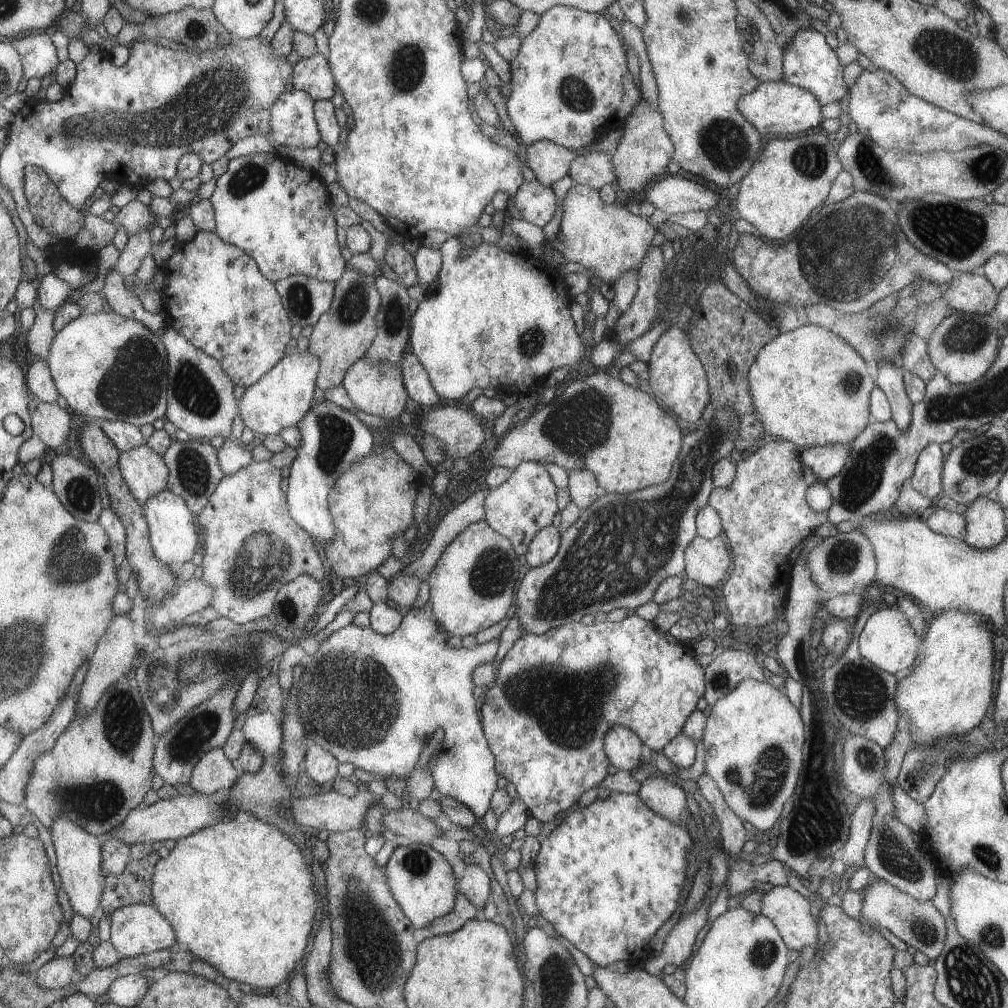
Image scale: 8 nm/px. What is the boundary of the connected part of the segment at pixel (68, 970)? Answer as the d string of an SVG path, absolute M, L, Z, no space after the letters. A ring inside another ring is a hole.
M73 956L53 957L36 971L35 977L43 990L65 988L77 979L75 968L77 964Z

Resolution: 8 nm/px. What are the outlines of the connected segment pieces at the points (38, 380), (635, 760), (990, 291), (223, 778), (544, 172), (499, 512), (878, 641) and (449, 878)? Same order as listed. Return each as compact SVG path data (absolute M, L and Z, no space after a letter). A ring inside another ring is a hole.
M40 358L34 362L28 368L26 378L29 390L37 401L57 402L59 400L59 388L55 384L47 360Z
M612 726L605 732L605 756L615 768L631 772L641 764L641 742L629 728Z
M955 273L948 289L940 296L946 306L955 312L990 314L997 304L997 290L979 273Z
M211 748L197 760L188 783L199 794L209 796L217 790L229 789L237 778L237 772L222 748Z
M540 140L526 146L525 155L526 166L531 168L537 182L550 187L568 174L569 164L578 154L553 141Z
M533 461L521 462L501 486L490 489L482 502L484 520L489 528L510 540L517 556L525 554L531 539L541 528L551 525L551 520L558 511L556 489L544 464Z
M895 604L887 605L882 610L877 610L871 614L857 638L859 654L881 670L894 675L895 672L909 668L913 664L913 660L917 660L917 636L911 626L909 620L905 618L905 614L901 612Z
M412 842L394 847L383 866L383 873L393 898L412 922L413 928L424 929L431 920L452 911L455 878L451 874L449 862L430 845Z

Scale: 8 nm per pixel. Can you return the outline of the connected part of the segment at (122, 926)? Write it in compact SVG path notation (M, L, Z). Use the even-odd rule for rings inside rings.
M129 904L125 908L115 910L110 920L110 941L122 957L134 957L156 950L173 949L176 944L176 934L173 932L172 925L164 916L161 916L160 912L157 912L153 904Z

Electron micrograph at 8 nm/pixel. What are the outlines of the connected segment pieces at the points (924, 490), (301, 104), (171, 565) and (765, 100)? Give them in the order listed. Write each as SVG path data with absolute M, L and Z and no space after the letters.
M929 443L917 459L916 471L913 472L910 488L929 500L935 501L941 495L941 462L944 462L944 455L941 454L939 446Z
M303 90L285 91L269 108L269 132L267 138L279 146L313 148L320 140L313 103Z
M167 487L153 496L149 496L144 503L144 518L148 524L149 544L152 545L153 556L161 560L171 572L181 568L194 554L197 542L197 532L193 524L193 516L181 496L175 496Z
M765 81L758 83L753 92L737 100L737 110L757 129L761 136L787 136L816 128L824 120L817 97L804 88L783 82Z

